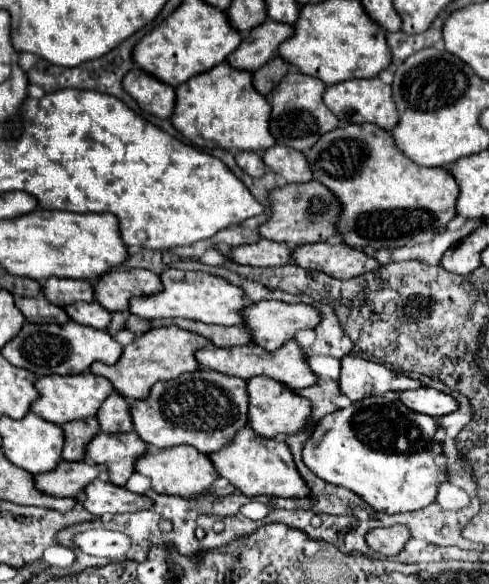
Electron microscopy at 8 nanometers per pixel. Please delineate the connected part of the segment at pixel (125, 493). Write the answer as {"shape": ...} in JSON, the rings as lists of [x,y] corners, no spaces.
{"shape":[[[96,477],[84,491],[82,491],[82,505],[96,517],[106,513],[134,513],[140,509],[150,509],[152,499],[146,495],[136,495],[124,487],[112,485],[104,477]]]}

